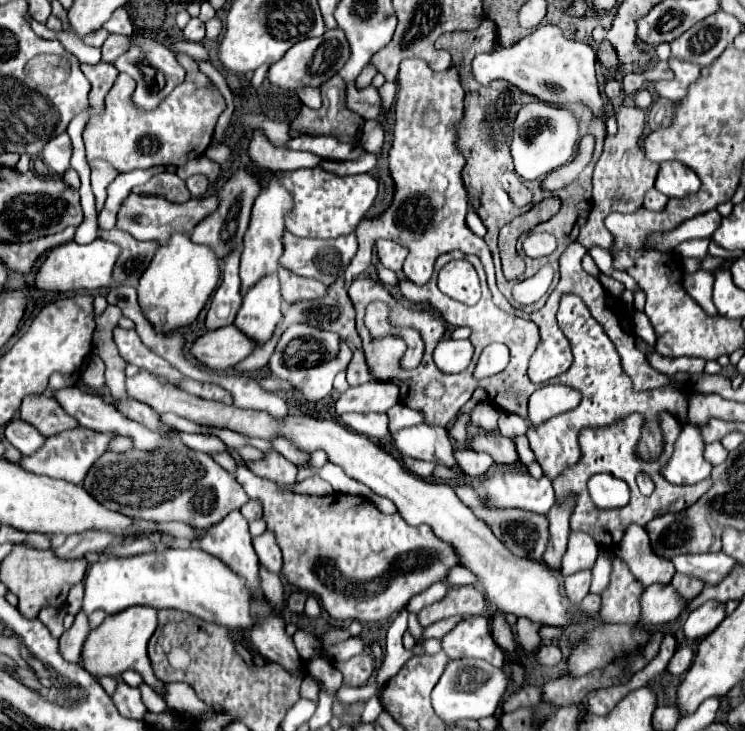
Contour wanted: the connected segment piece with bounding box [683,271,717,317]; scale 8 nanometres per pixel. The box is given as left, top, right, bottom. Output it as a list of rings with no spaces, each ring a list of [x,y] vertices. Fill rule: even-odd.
[[[697,271],[693,275],[685,275],[683,281],[685,291],[703,307],[703,311],[711,317],[717,317],[715,305],[711,301],[711,287],[713,287],[713,271]]]

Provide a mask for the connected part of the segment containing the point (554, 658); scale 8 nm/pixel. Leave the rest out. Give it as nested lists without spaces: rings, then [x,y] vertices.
[[[543,645],[543,647],[535,653],[535,659],[537,659],[537,663],[543,665],[543,667],[555,667],[555,665],[563,659],[563,655],[561,655],[559,647],[555,647],[555,645]]]

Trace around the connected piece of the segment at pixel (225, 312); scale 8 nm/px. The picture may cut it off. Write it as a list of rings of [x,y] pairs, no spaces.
[[[233,251],[223,261],[223,279],[211,297],[205,325],[219,329],[231,325],[241,307],[241,279],[239,279],[239,251]]]

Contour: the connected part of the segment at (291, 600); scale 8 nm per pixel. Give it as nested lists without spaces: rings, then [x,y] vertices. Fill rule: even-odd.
[[[303,591],[291,593],[291,595],[287,597],[287,607],[289,607],[289,611],[293,611],[293,613],[303,613],[305,599],[307,599],[307,593],[303,593]]]

